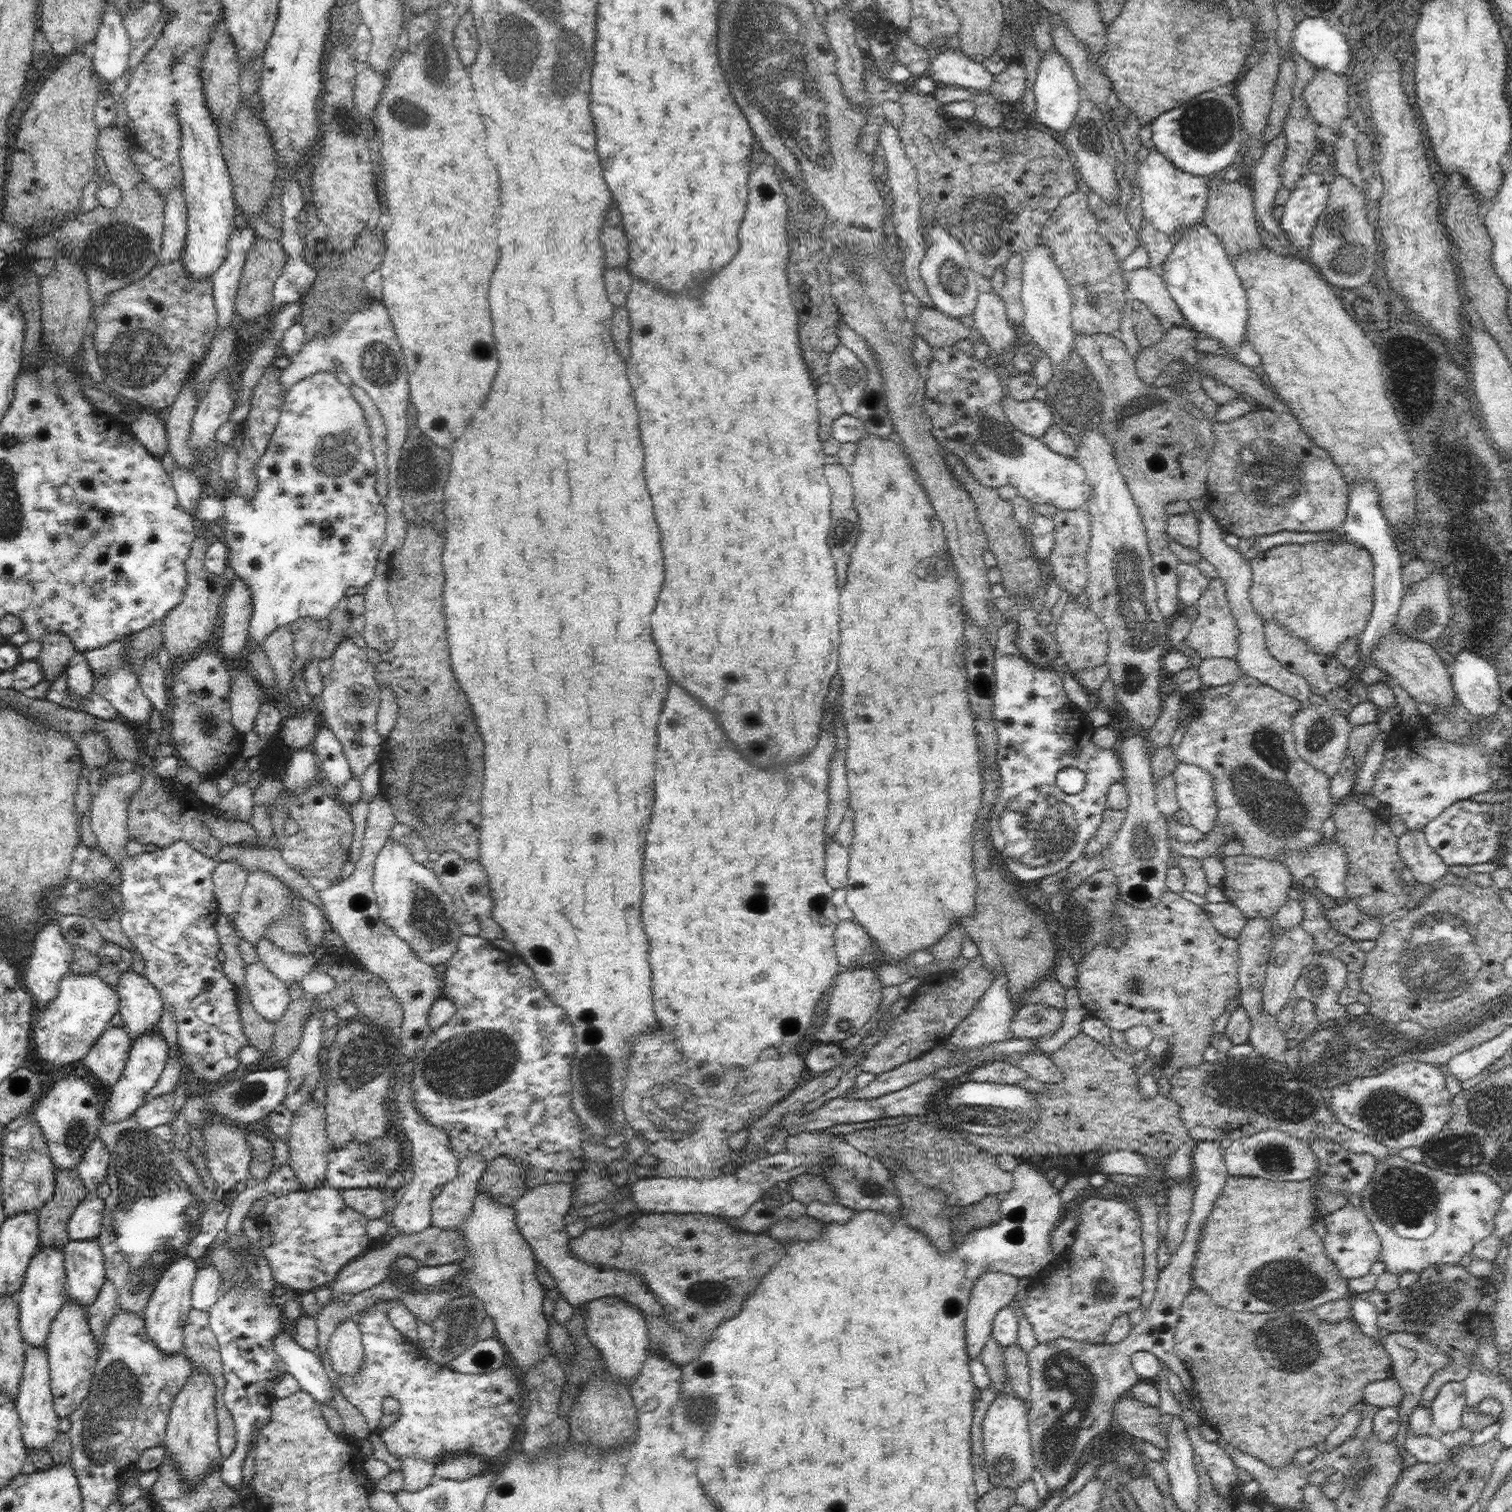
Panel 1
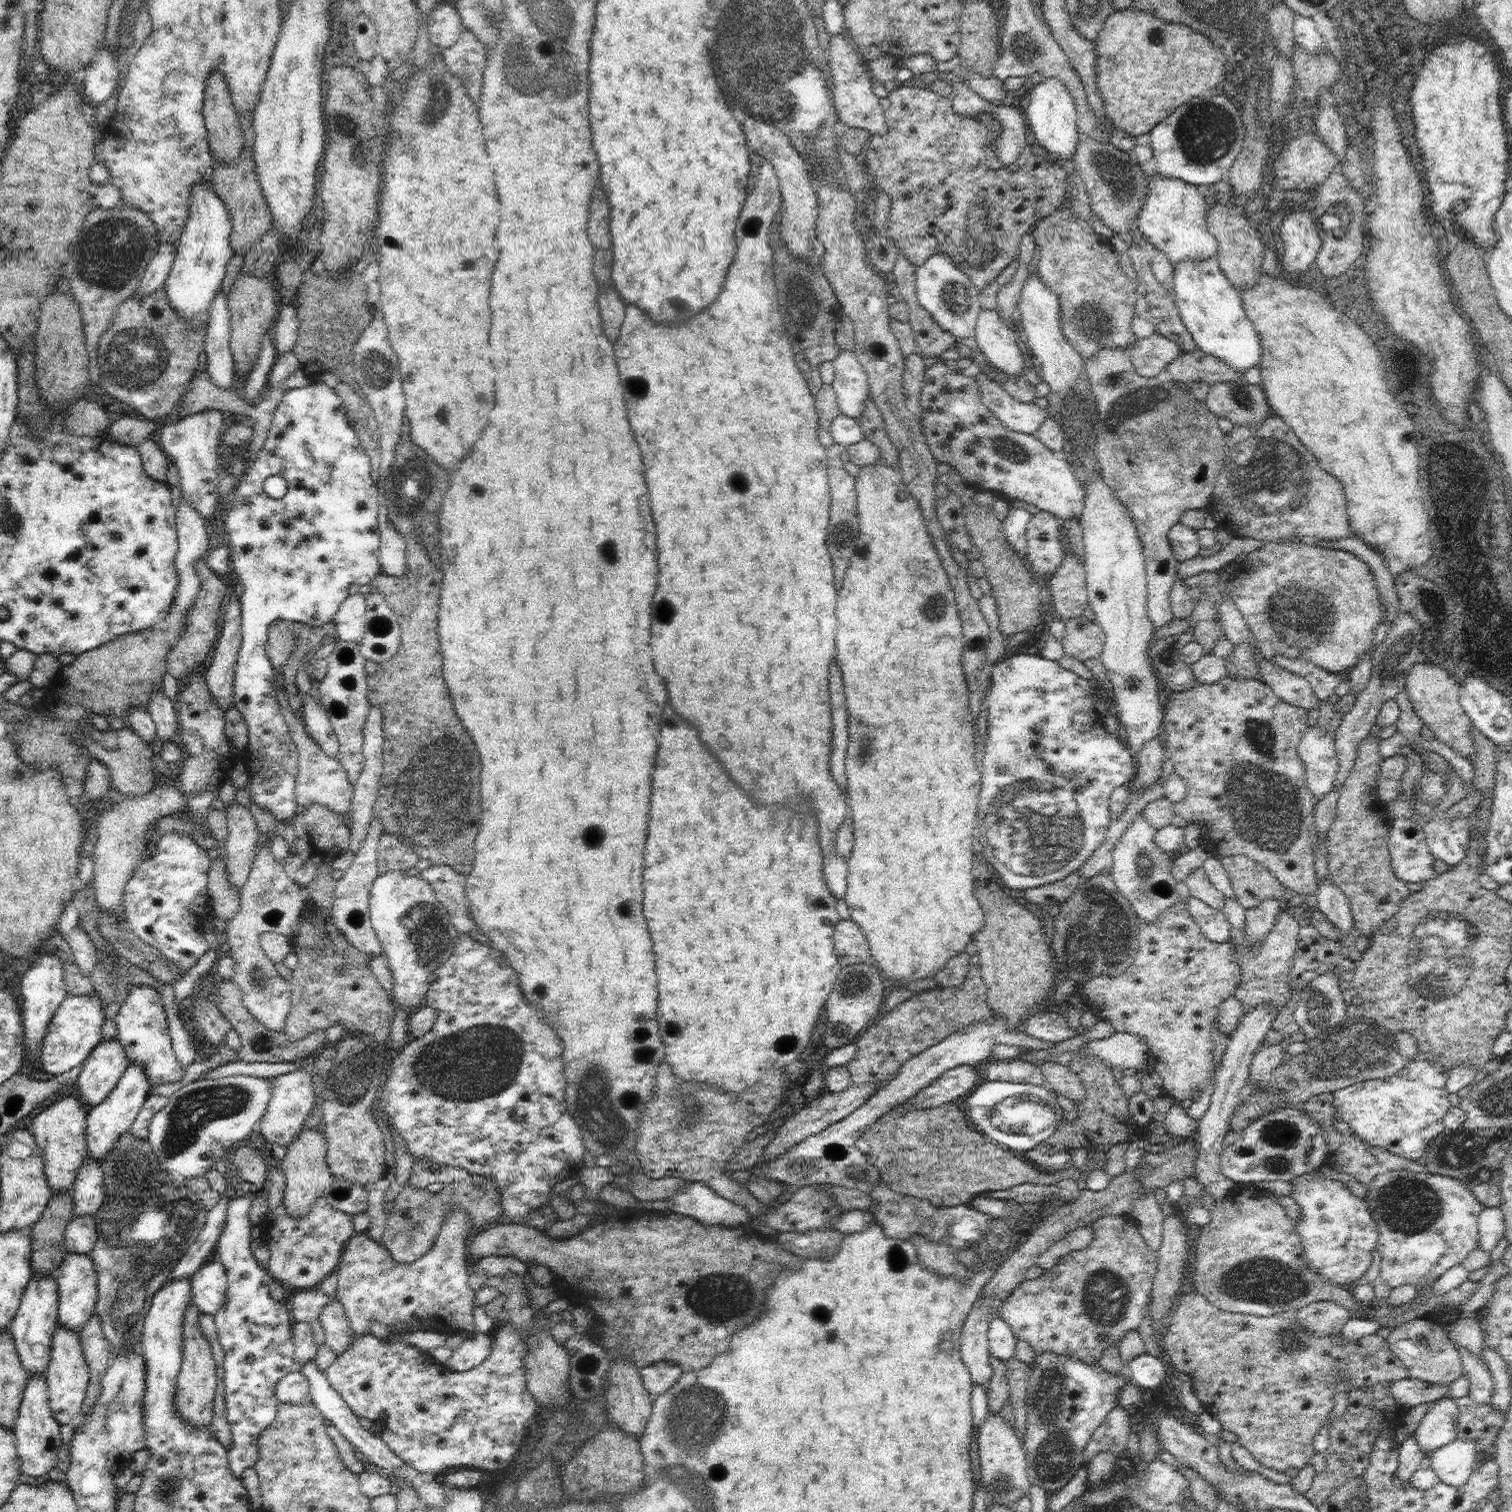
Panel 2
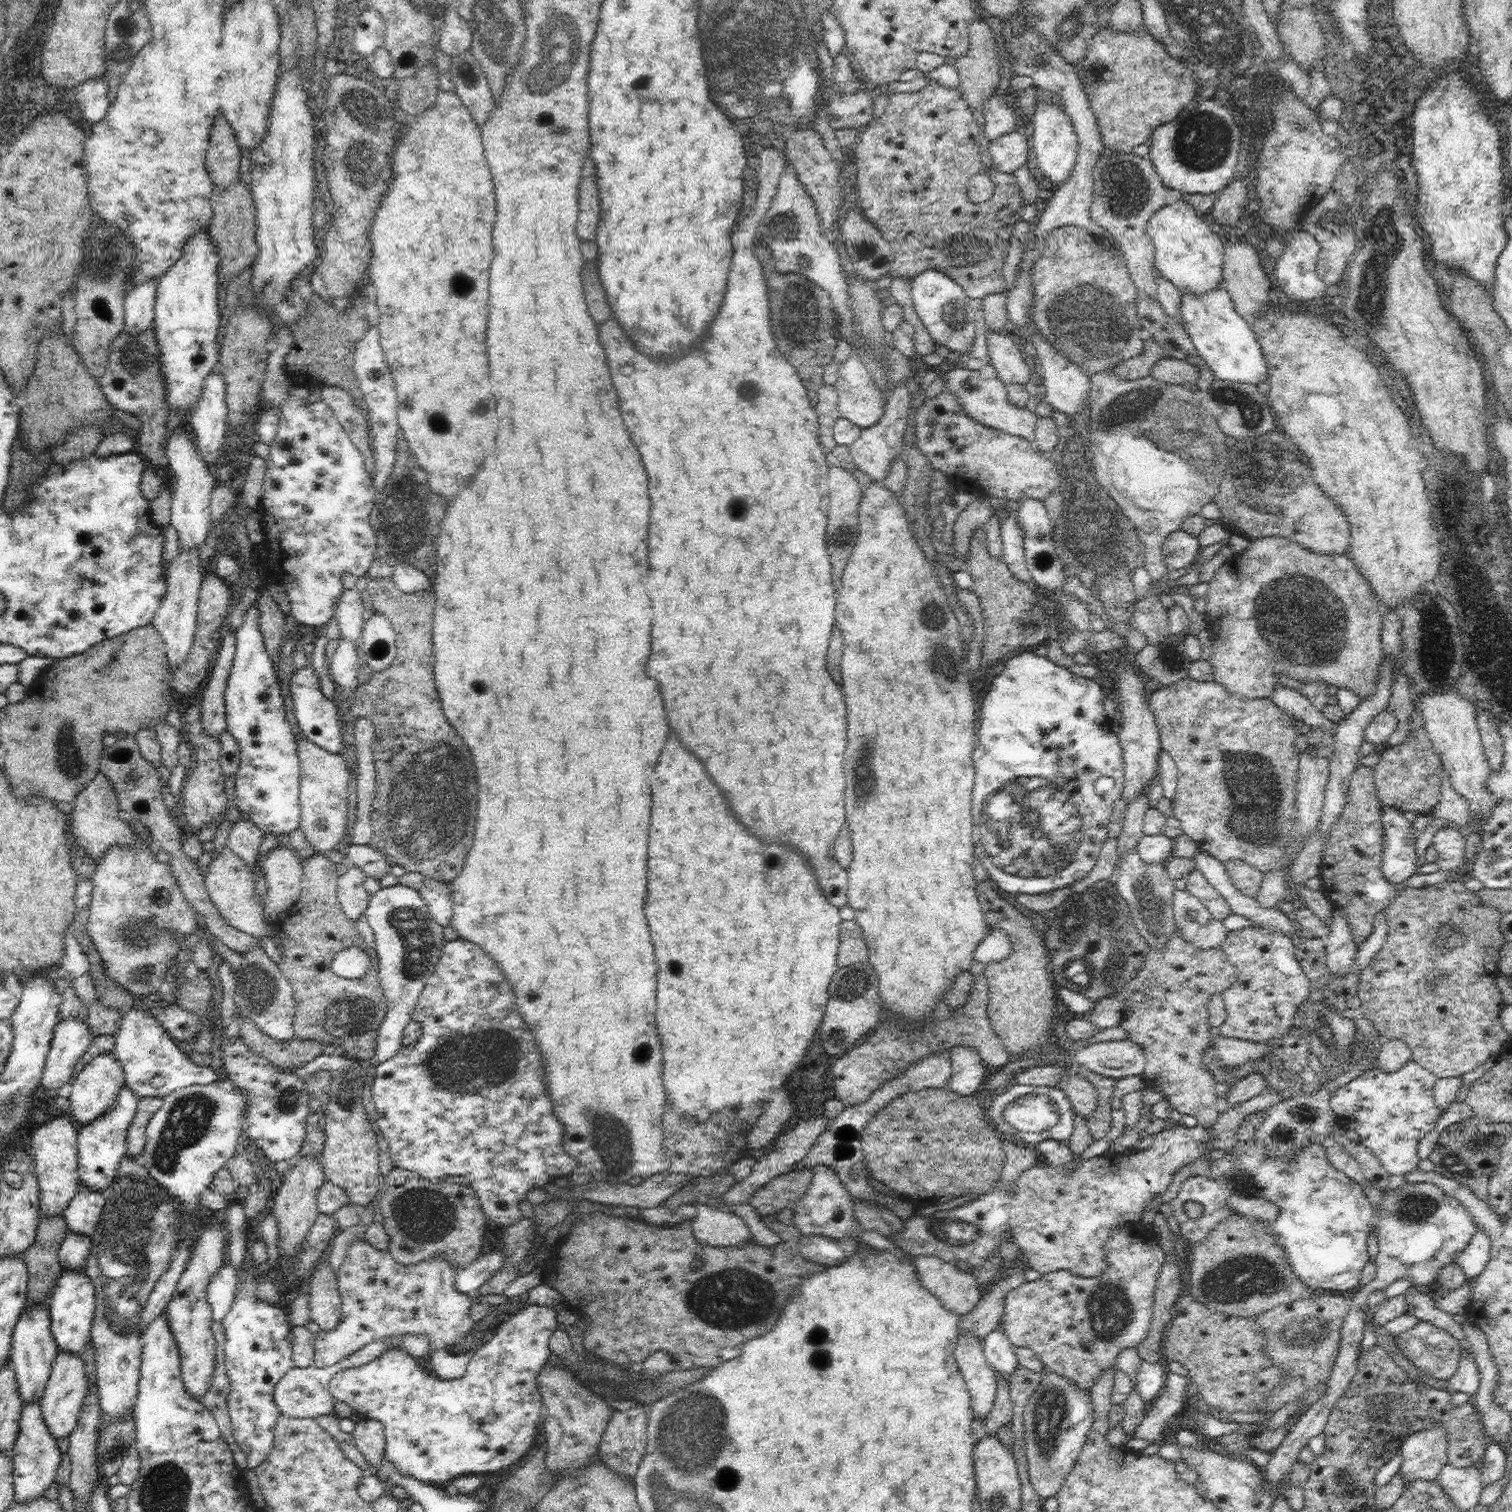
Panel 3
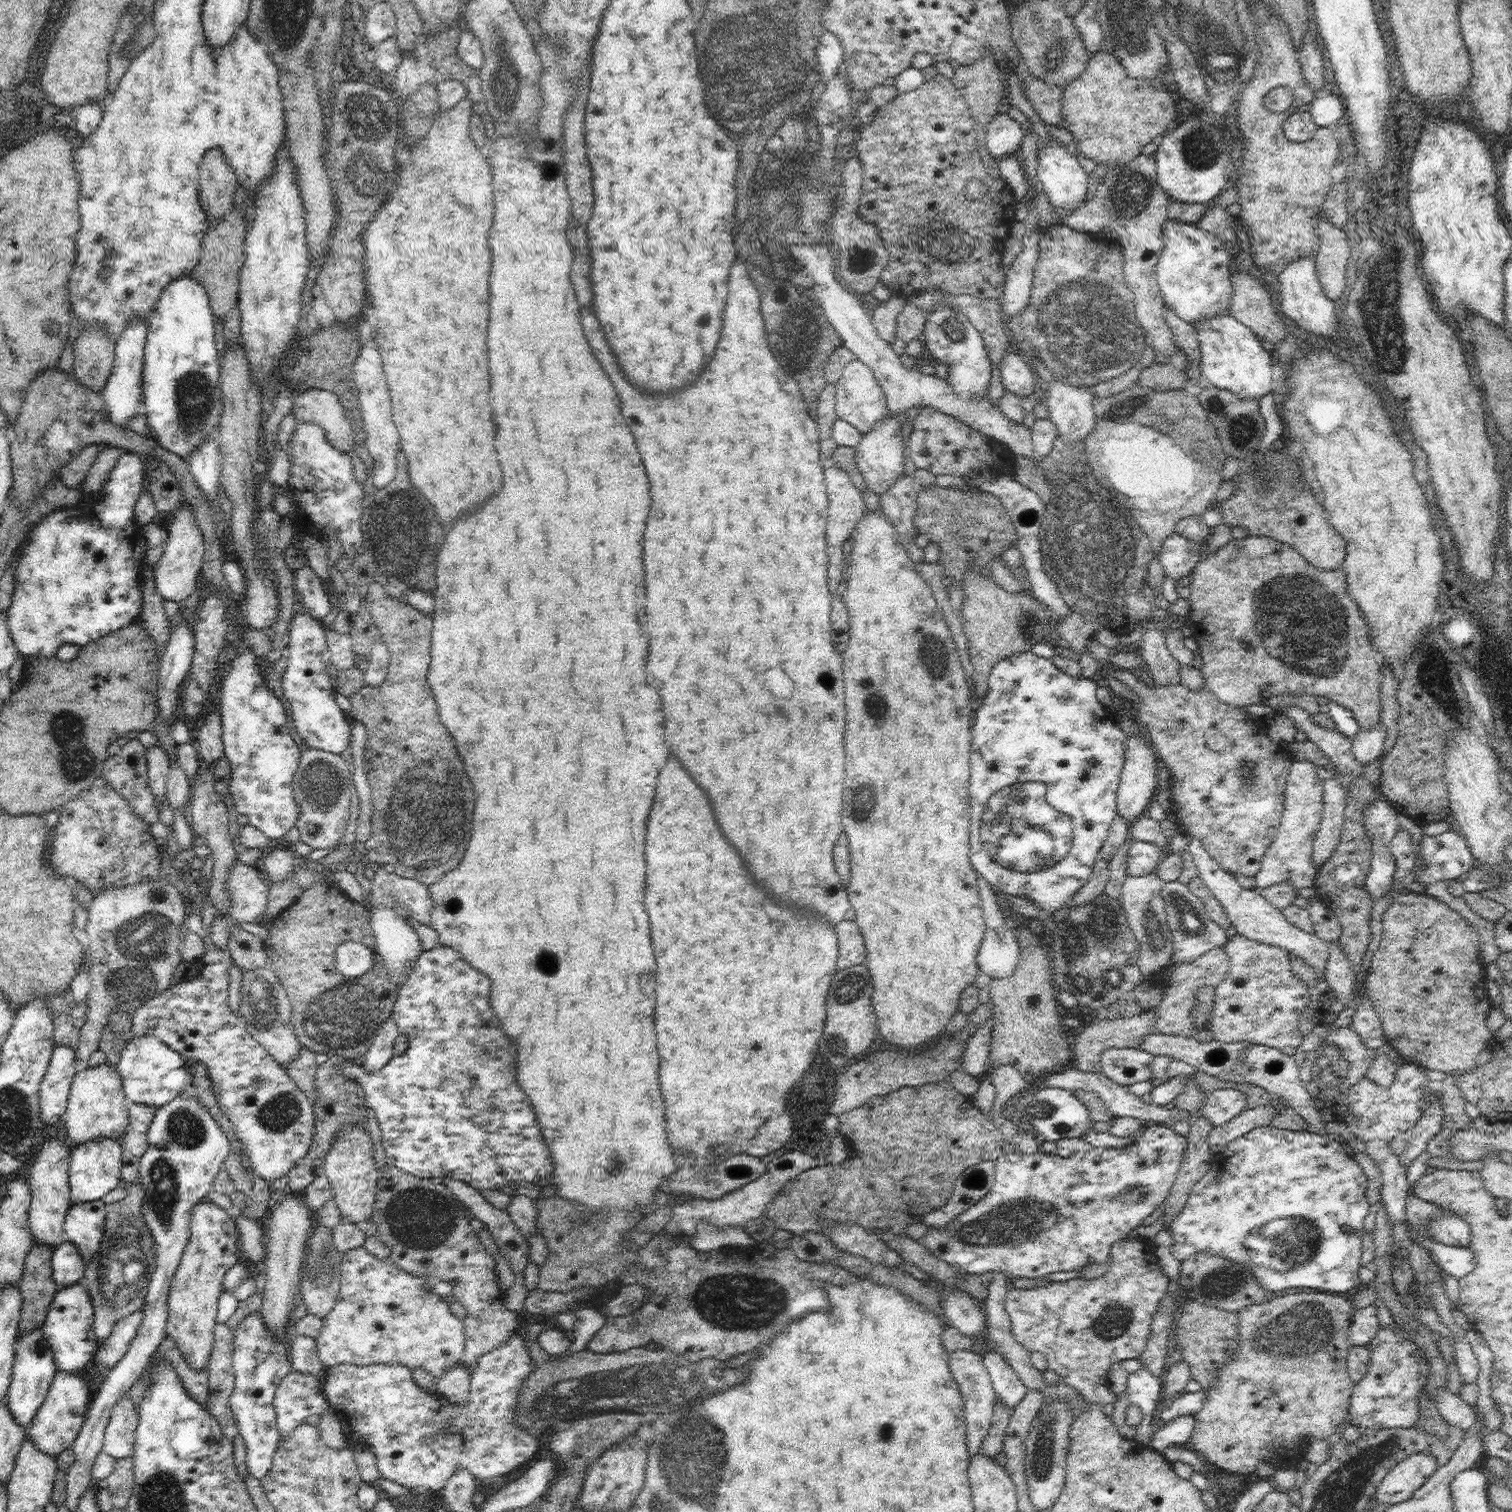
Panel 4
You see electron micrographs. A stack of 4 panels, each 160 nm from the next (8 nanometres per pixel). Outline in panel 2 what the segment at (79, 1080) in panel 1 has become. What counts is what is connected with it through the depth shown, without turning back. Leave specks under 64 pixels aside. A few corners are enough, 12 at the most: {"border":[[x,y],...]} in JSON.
{"border":[[58,1100],[32,1120],[53,1193],[87,1159],[89,1107]]}

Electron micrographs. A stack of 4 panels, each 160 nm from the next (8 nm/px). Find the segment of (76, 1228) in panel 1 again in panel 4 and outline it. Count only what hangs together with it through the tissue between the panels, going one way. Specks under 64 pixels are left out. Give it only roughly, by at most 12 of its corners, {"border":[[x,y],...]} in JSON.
{"border":[[62,1240],[51,1258],[58,1288],[84,1276],[86,1264],[74,1244]]}

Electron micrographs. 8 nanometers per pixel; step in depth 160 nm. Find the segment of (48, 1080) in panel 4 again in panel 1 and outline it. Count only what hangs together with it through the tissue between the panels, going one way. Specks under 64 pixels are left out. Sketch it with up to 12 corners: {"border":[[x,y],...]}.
{"border":[[69,969],[38,1012],[34,1046],[54,1066],[85,1056],[119,1008],[96,974]]}

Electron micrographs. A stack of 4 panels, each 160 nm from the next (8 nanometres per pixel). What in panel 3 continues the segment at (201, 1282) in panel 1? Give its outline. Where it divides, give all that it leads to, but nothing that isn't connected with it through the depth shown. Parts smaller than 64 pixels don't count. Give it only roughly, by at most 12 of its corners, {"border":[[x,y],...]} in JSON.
{"border":[[221,1267],[207,1286],[214,1321],[232,1308],[239,1276]]}

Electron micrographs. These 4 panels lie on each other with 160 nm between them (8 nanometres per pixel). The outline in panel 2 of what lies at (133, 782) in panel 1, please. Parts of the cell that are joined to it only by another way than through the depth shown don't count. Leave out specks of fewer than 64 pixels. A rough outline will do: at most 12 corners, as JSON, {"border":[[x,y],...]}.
{"border":[[159,781],[107,802],[92,853],[95,899],[125,927],[125,886],[149,828],[187,808]]}

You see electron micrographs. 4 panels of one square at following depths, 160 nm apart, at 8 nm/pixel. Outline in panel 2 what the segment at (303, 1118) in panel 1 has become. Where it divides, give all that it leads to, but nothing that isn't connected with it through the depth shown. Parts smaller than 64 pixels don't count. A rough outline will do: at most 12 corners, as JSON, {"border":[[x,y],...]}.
{"border":[[322,1129],[287,1146],[283,1205],[306,1216],[334,1176]]}

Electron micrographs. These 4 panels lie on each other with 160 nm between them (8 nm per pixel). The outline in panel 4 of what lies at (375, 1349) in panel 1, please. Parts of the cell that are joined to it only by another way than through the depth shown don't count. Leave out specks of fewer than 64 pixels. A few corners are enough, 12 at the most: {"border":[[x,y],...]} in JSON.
{"border":[[520,1329],[479,1358],[468,1404],[404,1364],[327,1367],[323,1393],[380,1476],[440,1491],[528,1462],[535,1369]]}

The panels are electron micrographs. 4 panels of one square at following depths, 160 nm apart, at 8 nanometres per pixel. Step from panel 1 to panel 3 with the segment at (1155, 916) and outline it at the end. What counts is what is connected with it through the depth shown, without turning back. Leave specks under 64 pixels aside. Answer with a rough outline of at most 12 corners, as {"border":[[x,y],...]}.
{"border":[[1179,928],[1112,997],[1172,1110],[1222,1109],[1208,1001],[1238,978]]}

